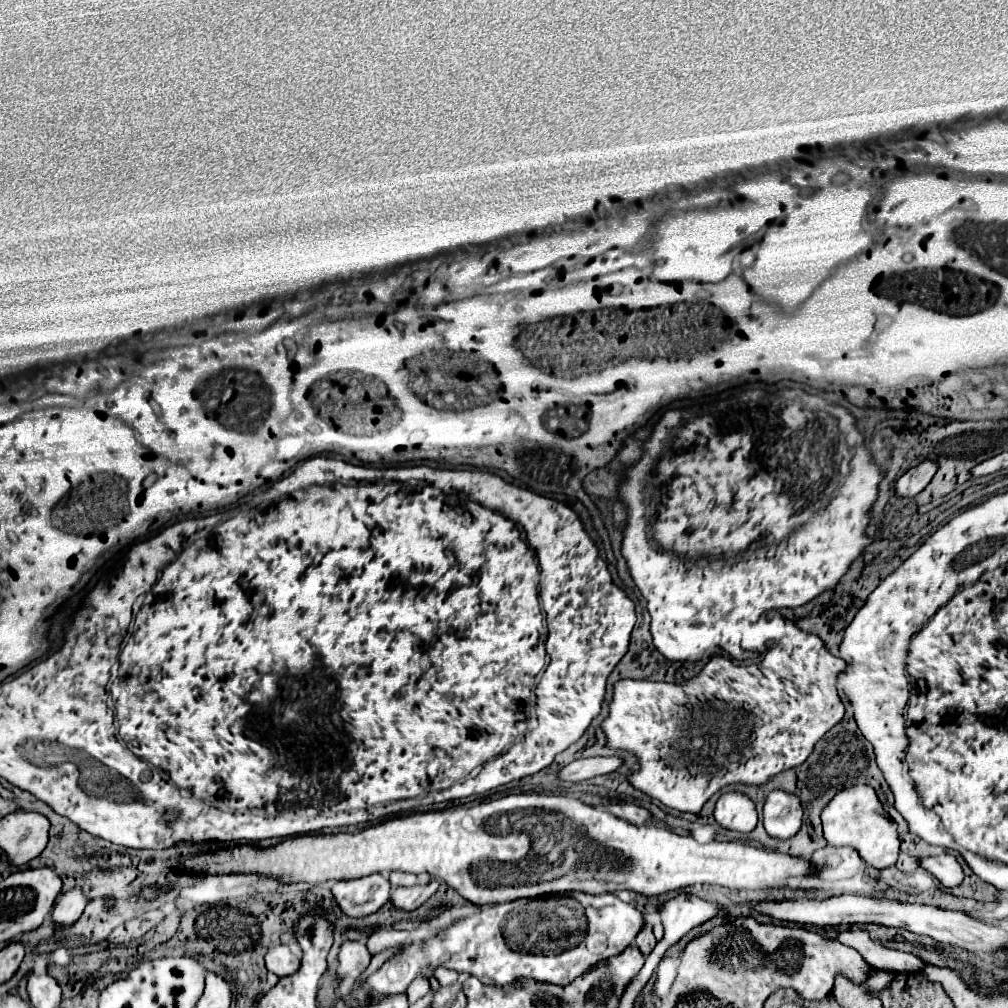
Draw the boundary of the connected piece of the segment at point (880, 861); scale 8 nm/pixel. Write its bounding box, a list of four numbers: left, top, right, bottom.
[821,784,899,868]

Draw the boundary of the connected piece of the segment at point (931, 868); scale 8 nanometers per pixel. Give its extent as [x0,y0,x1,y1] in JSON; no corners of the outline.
[917,854,963,888]

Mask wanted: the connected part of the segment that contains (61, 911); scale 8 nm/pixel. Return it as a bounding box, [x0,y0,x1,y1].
[51,886,87,926]

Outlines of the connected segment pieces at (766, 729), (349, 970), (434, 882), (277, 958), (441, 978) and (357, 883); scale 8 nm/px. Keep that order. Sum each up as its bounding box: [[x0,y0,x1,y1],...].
[[601,622,845,812],[335,942,371,980],[391,878,439,912],[265,944,299,978],[434,967,458,986],[331,878,389,918]]

